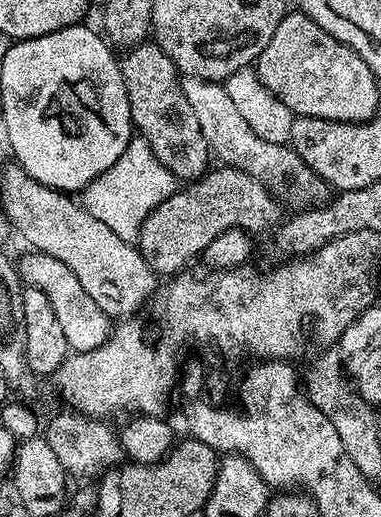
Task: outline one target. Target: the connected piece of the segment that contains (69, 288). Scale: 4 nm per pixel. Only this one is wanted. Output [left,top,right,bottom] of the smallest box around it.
[18,251,110,353]

